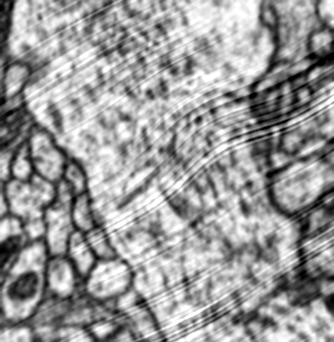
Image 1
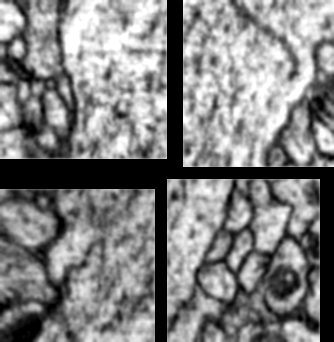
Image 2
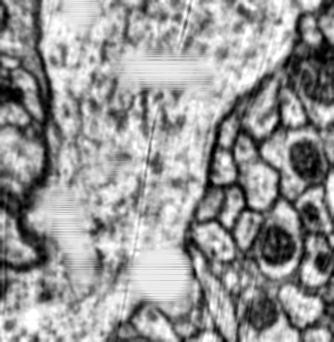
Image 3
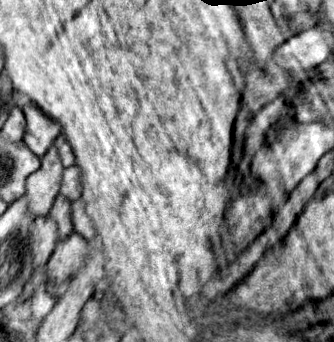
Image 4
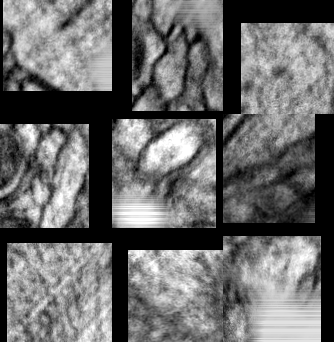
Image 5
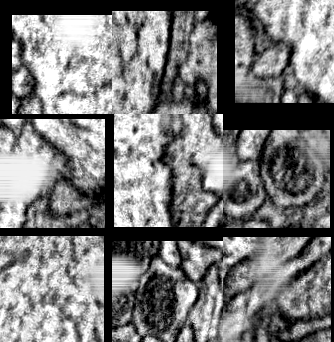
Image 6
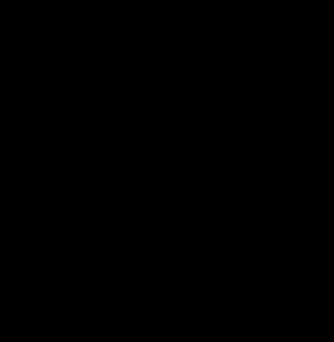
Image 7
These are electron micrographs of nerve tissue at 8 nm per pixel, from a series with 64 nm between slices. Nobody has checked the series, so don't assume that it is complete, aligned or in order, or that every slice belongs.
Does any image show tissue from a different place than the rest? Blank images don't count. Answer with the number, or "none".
none

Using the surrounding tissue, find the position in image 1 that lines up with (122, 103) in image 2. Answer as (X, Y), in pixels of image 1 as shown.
(194, 117)

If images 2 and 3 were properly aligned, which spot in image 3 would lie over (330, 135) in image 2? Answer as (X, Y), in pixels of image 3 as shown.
(298, 108)

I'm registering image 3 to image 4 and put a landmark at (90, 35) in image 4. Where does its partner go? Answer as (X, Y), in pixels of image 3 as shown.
(194, 11)

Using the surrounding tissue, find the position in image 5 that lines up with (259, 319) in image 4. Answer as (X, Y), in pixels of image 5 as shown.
(247, 170)

